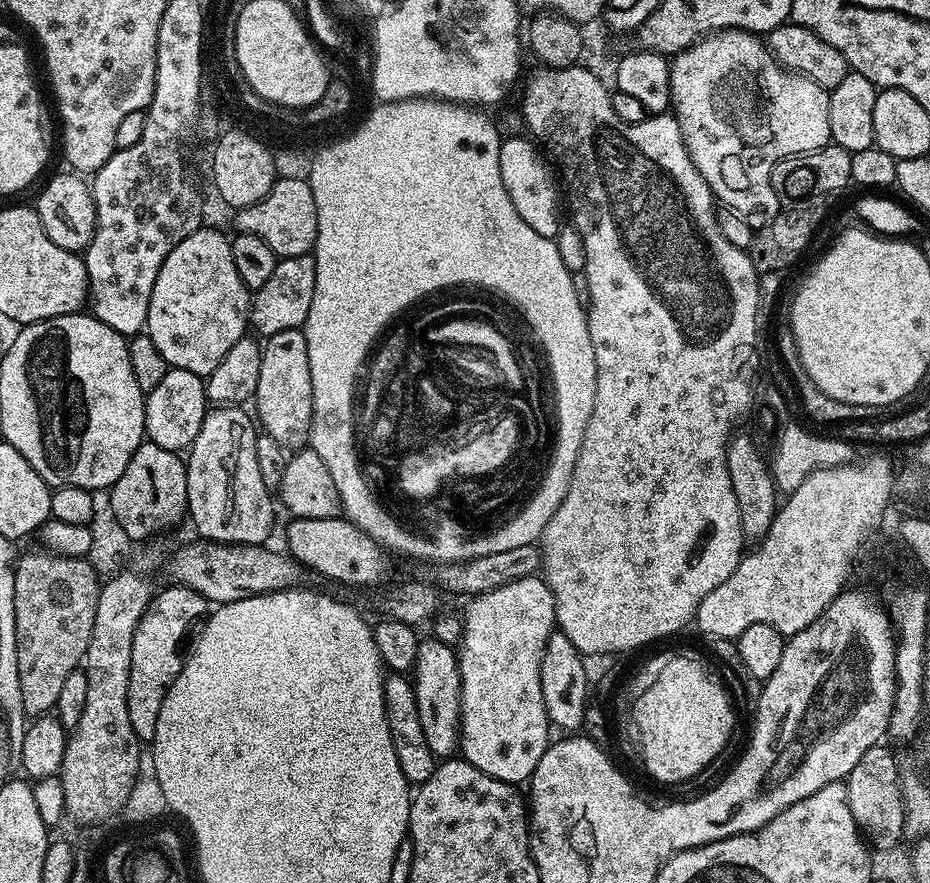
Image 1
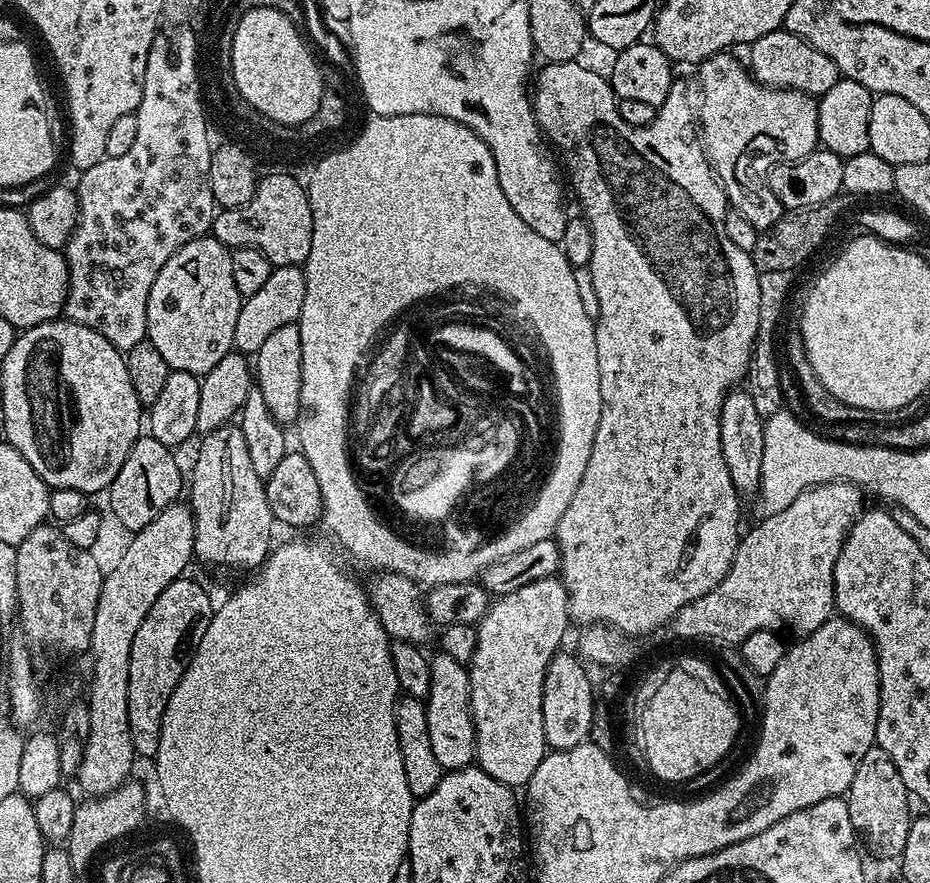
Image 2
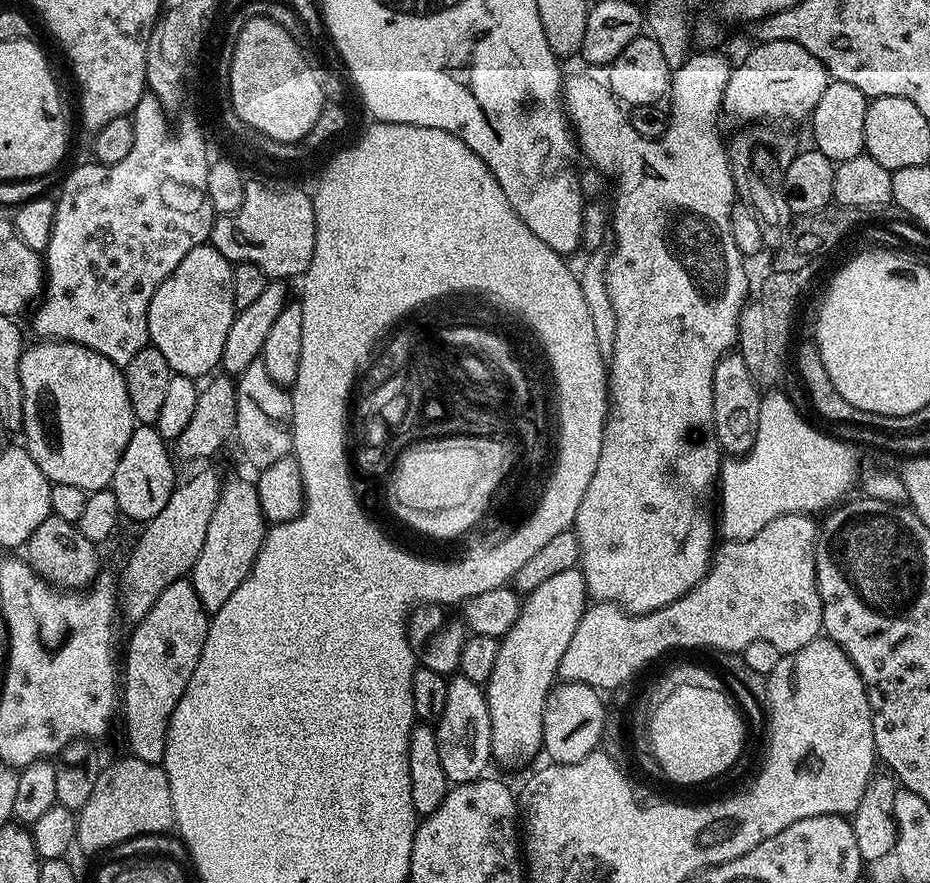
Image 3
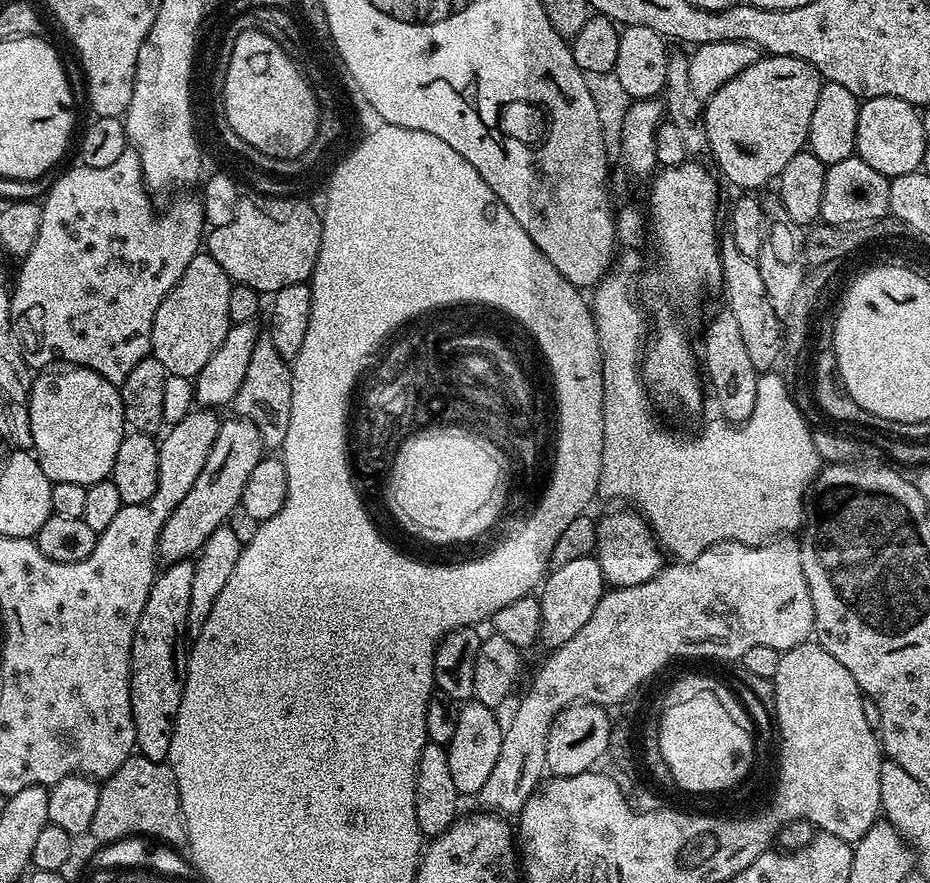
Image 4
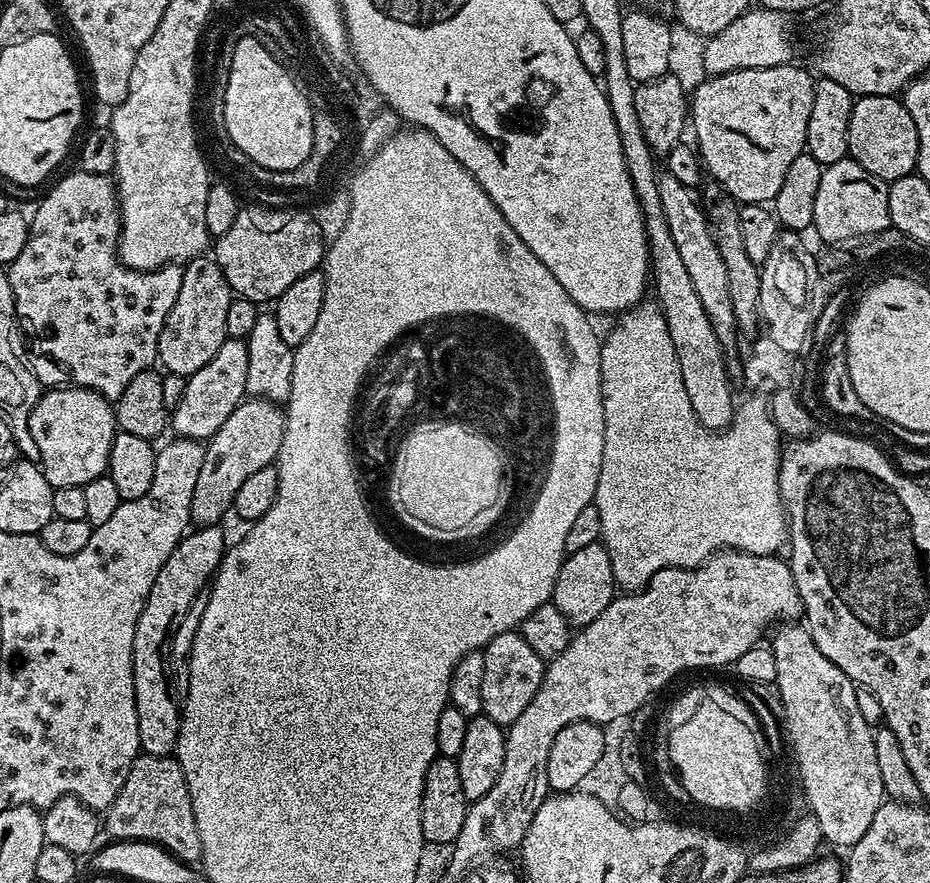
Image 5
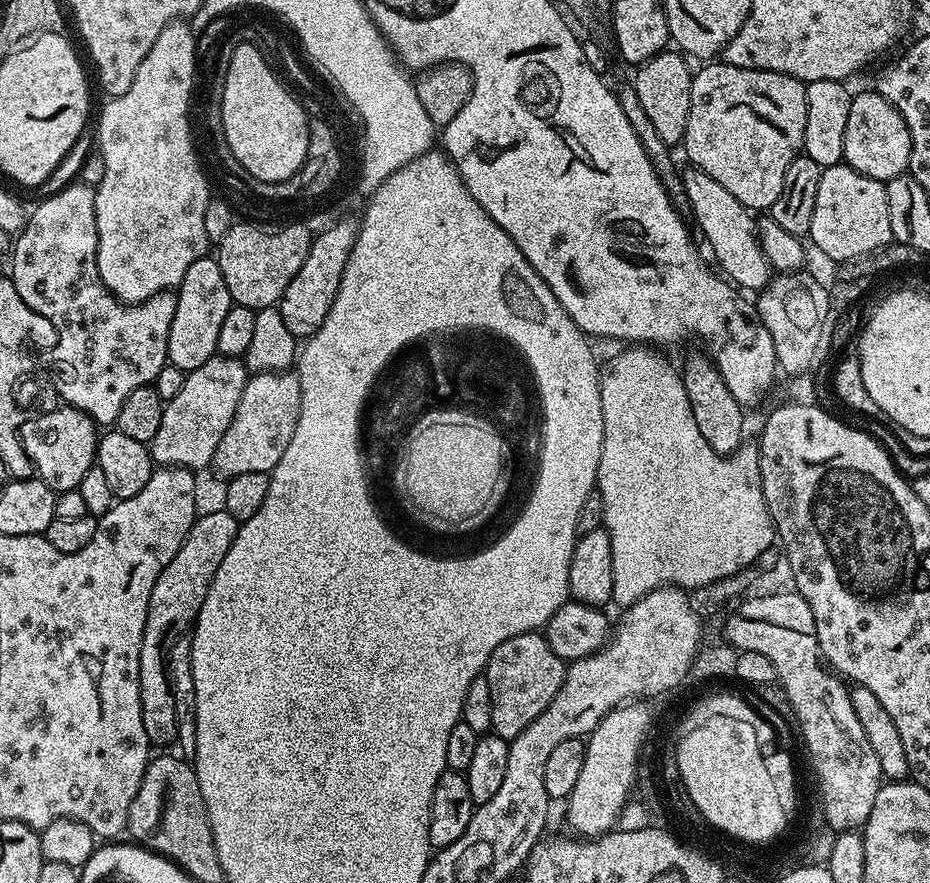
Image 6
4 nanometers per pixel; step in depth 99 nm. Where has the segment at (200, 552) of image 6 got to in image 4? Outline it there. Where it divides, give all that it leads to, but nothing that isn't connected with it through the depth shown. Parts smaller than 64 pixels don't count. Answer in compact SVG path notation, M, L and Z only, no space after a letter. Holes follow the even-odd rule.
M191 559L169 563L152 583L142 618L132 639L132 685L130 702L136 727L136 752L154 762L167 761L170 738L178 706L182 706L184 674L188 670L186 633L190 614L190 590L194 587L194 563Z

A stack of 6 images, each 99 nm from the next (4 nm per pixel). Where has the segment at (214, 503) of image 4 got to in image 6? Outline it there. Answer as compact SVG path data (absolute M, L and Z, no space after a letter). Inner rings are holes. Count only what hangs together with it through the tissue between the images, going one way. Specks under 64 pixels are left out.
M295 371L249 375L238 402L238 410L230 426L226 426L222 442L218 442L211 467L217 468L224 478L255 472L271 473L272 468L278 466L278 458L282 458L286 446L290 446L290 438L294 438L294 426L298 426L301 406L302 390Z

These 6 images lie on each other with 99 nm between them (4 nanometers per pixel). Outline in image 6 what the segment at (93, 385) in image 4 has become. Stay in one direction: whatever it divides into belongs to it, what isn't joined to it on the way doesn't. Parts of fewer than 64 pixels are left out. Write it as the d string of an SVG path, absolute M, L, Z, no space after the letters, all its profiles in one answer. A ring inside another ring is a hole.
M71 406L40 412L37 417L37 420L25 419L18 433L35 475L55 493L79 488L82 478L86 478L86 470L96 462L98 425L82 410Z

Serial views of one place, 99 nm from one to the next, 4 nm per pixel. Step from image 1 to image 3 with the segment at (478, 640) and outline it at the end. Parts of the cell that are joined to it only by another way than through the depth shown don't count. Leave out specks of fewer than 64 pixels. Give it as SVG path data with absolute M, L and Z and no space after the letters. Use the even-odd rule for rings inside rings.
M579 567L562 570L562 574L554 574L554 578L542 582L542 586L523 597L520 617L499 641L498 658L494 658L494 670L490 670L490 678L484 688L484 696L490 706L492 758L497 765L500 763L504 768L516 768L519 764L534 759L536 755L541 755L544 747L544 703L557 683L562 654L566 654L566 646L570 646L570 638L574 638L574 630L578 630L578 622L582 622L582 614L589 603L586 578Z

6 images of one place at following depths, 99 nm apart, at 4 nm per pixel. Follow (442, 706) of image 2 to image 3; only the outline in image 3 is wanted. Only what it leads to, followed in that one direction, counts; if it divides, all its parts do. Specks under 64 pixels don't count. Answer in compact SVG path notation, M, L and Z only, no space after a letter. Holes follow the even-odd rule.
M456 674L448 680L446 690L446 710L442 710L442 718L435 725L438 738L438 759L442 761L442 770L446 770L446 778L449 785L465 784L481 779L493 763L492 758L492 731L490 730L490 706L484 696L484 688L481 685L470 682L470 678Z

